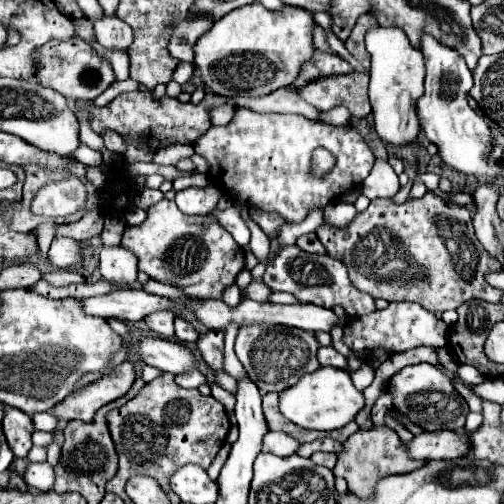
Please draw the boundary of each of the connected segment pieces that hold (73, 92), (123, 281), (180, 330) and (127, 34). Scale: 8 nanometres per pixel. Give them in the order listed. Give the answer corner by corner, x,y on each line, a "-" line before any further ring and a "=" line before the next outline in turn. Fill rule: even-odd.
69,38
69,40
49,40
45,46
39,46
33,52
37,64
35,64
35,80
51,90
57,90
65,98
71,100
95,100
99,94
103,94
113,82
115,74
103,58
97,58
97,52
83,42
81,38
=
123,246
103,248
99,272
103,280
119,288
127,288
137,282
137,258
133,258
133,254
=
175,318
175,336
183,342
197,342
197,338
199,338
199,334
191,326
191,322
181,320
181,318
=
103,14
101,18
91,20
91,22
93,22
95,36
97,36
97,42
99,44
103,44
107,48
121,48
121,50
127,50
131,46
133,32
117,16

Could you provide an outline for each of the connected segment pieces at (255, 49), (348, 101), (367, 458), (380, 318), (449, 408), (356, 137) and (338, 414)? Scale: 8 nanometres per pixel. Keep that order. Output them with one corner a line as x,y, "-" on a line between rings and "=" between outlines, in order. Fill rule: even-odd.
259,2
237,8
229,14
225,14
223,18
215,20
211,30
205,32
193,46
195,48
193,50
195,52
195,60
193,60
195,74
199,76
199,82
209,92
225,96
225,98
239,98
239,96
261,98
263,94
285,88
285,86
293,84
293,80
299,76
301,64
307,58
311,58
309,54
313,54
313,40
309,42
313,24
315,22
309,16
309,12
293,8
293,6
287,6
283,12
269,12
=
351,72
343,76
317,78
299,88
291,86
291,90
321,112
327,112
335,106
345,106
355,118
365,118
371,112
367,98
367,84
369,84
367,74
=
375,426
371,430
357,430
349,440
343,442
343,450
337,452
337,464
333,468
335,476
343,476
349,484
349,490
353,490
357,496
367,498
373,492
373,486
377,478
389,476
389,474
405,474
421,466
423,462
415,462
405,454
405,444
399,440
395,430
385,426
=
391,302
387,308
383,310
375,310
369,316
361,316
355,318
351,324
345,326
345,336
343,342
363,360
369,360
371,352
377,346
383,346
391,352
405,352
417,346
425,346
425,344
447,344
447,332
449,326
439,320
433,312
425,310
421,304
415,302
=
415,364
399,370
389,380
389,394
393,398
393,410
401,416
409,418
413,424
421,426
423,430
463,430
465,416
469,412
467,402
463,396
453,388
453,382
449,376
433,364
=
237,108
227,126
211,126
207,134
195,140
195,152
209,162
209,178
229,194
235,210
245,206
261,208
279,214
287,224
303,222
309,210
323,208
341,192
359,188
375,162
369,146
353,126
323,126
297,114
259,114
249,108
-
319,146
337,158
335,168
323,180
309,176
311,152
=
319,368
311,374
305,374
299,378
299,382
287,390
283,390
279,394
279,410
281,414
301,426
301,428
309,428
309,430
335,430
335,428
343,428
345,424
349,424
357,412
365,406
365,398
363,394
353,386
351,376
347,370
341,368

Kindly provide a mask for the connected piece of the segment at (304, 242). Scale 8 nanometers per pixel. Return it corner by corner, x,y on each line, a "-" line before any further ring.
305,234
305,236
299,236
297,242
295,242
297,248
301,248
303,252
317,252
317,254
325,254
325,248
323,244
319,242
319,238
315,234

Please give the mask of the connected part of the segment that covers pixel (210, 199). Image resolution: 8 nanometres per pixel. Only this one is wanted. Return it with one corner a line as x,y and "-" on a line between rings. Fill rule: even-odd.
213,184
205,186
205,188
191,186
185,190
179,190
175,194
175,202
177,202
179,210
185,214
209,214
215,210
221,196
223,196
223,192

